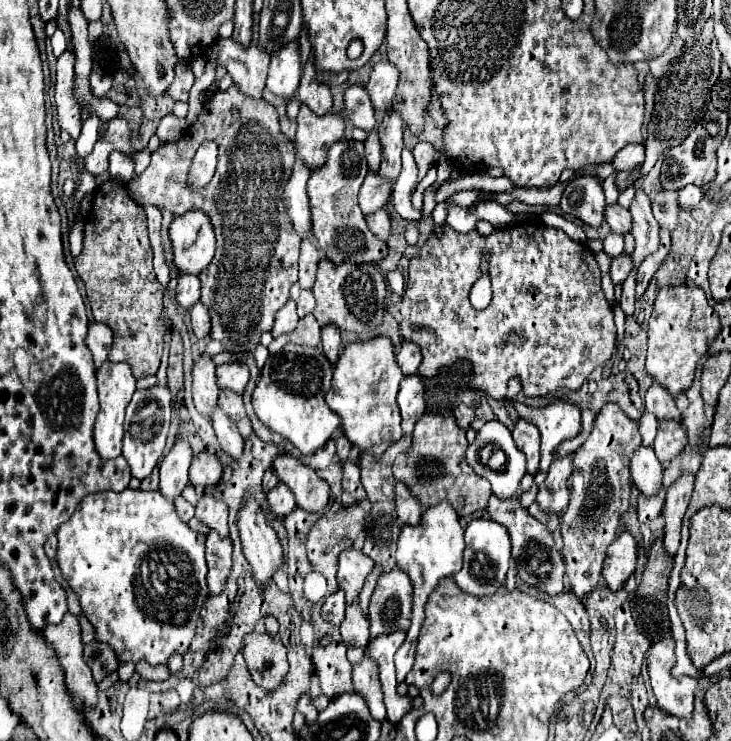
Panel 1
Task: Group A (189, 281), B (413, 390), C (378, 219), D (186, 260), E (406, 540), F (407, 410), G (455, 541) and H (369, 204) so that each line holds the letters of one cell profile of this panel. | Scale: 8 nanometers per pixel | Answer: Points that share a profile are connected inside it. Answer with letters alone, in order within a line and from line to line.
A
B F
C
D
E G
H

